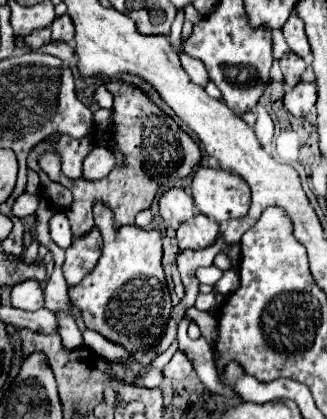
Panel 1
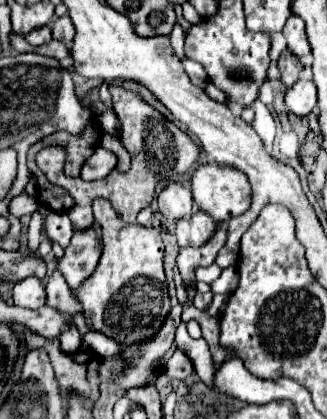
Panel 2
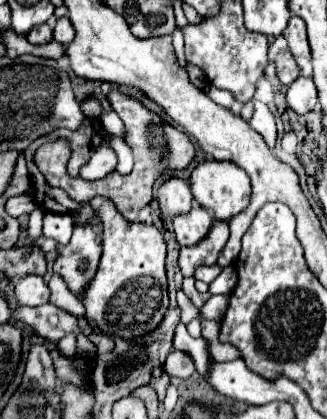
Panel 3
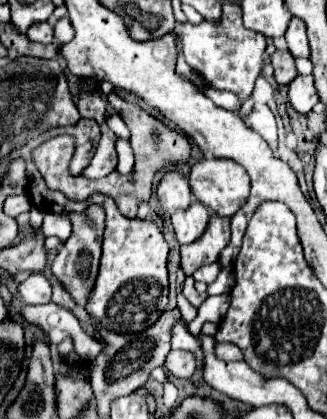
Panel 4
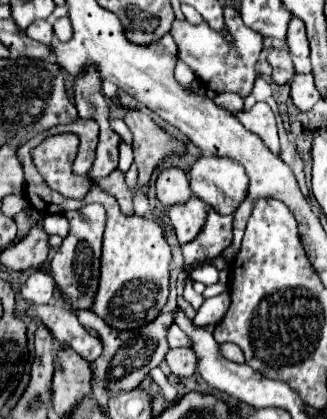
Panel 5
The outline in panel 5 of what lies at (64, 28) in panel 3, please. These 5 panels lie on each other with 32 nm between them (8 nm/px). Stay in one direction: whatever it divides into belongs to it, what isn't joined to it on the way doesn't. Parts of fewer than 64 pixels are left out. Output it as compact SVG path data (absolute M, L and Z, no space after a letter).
M64 16L64 18L58 18L54 22L54 34L60 42L68 42L72 38L72 24L70 24L70 18Z

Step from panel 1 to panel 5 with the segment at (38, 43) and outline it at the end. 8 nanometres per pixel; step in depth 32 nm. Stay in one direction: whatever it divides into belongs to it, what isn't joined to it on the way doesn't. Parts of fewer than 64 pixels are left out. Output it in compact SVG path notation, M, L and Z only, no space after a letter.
M38 20L36 24L30 24L26 34L36 40L36 42L42 42L42 44L50 44L54 40L54 30L50 26L48 20Z

